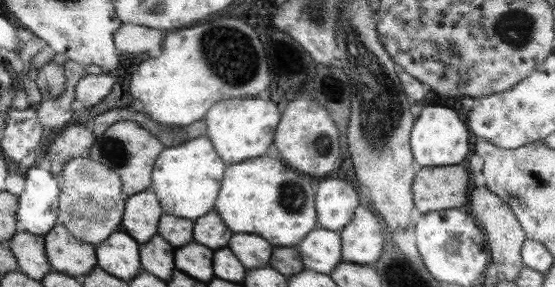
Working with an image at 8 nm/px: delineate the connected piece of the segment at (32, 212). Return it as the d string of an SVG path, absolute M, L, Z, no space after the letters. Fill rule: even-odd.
M32 166L27 170L25 187L19 195L19 231L46 237L60 217L61 179L50 170Z

